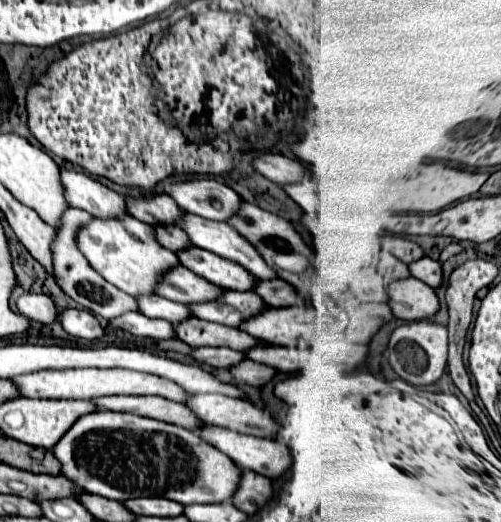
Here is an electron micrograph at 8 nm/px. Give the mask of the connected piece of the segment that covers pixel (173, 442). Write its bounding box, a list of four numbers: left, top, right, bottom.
[51,412,239,504]

